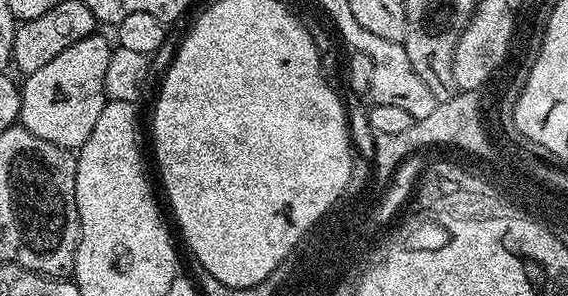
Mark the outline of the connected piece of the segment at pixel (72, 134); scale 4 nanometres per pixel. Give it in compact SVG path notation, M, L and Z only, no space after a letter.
M100 35L87 39L79 39L79 43L71 43L67 51L59 51L51 63L39 67L39 71L28 74L21 85L21 115L19 124L31 135L39 139L47 139L47 143L55 143L59 147L70 151L80 150L87 139L91 139L91 130L99 119L99 111L103 111L105 102L105 80L107 79L107 65L113 54L111 41Z

